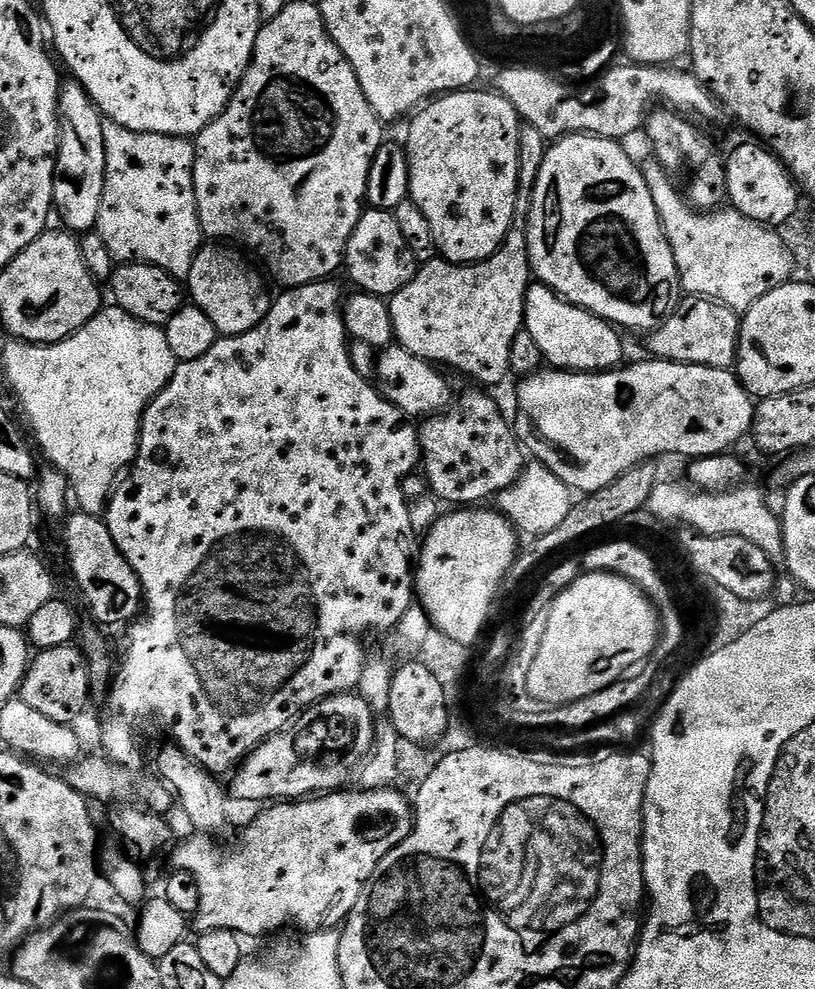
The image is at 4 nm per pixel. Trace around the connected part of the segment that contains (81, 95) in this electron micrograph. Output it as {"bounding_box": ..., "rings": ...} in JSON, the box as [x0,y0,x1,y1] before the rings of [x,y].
{"bounding_box":[52,78,106,234],"rings":[[[68,78],[63,81],[58,102],[60,115],[60,145],[56,147],[56,169],[52,175],[52,202],[55,215],[65,229],[83,234],[95,229],[102,194],[106,186],[106,146],[102,113],[93,104],[88,91]]]}

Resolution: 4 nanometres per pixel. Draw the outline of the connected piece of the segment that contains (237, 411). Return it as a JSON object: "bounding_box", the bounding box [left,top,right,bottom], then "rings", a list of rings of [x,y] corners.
{"bounding_box":[100,278,422,774],"rings":[[[329,278],[329,279],[327,279],[327,280],[315,280],[315,282],[313,282],[313,283],[312,283],[312,284],[303,284],[303,286],[301,286],[301,287],[300,287],[300,288],[289,288],[289,289],[287,289],[287,290],[284,290],[284,291],[281,291],[281,293],[282,293],[282,294],[281,294],[281,296],[280,296],[280,297],[278,297],[278,298],[277,298],[277,296],[276,296],[276,297],[275,297],[275,299],[273,299],[273,300],[272,300],[272,301],[271,301],[271,308],[270,308],[270,310],[269,310],[269,312],[268,312],[268,313],[267,313],[267,314],[266,314],[266,316],[265,316],[265,317],[264,317],[264,318],[262,318],[262,320],[261,320],[261,322],[260,322],[260,324],[258,324],[258,325],[256,325],[256,326],[254,326],[254,328],[253,328],[253,329],[250,329],[250,331],[248,331],[248,332],[246,332],[246,333],[242,333],[242,334],[241,334],[241,336],[225,336],[225,335],[221,335],[221,336],[220,336],[220,337],[219,337],[219,339],[217,339],[217,341],[216,341],[216,344],[215,344],[215,345],[214,345],[214,346],[210,346],[210,350],[206,350],[206,354],[202,354],[202,358],[194,358],[194,359],[193,359],[193,360],[186,360],[186,361],[183,361],[183,362],[180,362],[180,363],[177,363],[177,366],[176,366],[176,369],[175,369],[175,370],[174,370],[174,378],[170,378],[170,382],[169,382],[169,383],[168,383],[168,384],[167,384],[167,385],[166,385],[166,386],[165,386],[165,388],[164,388],[164,389],[162,389],[162,391],[161,391],[161,392],[160,392],[160,393],[158,393],[158,394],[157,394],[157,396],[155,396],[155,397],[154,397],[154,398],[153,398],[153,399],[152,399],[152,401],[151,401],[151,402],[150,402],[150,406],[149,406],[149,407],[148,407],[148,409],[147,409],[147,410],[146,410],[146,411],[145,411],[145,412],[144,412],[144,417],[143,417],[143,418],[142,418],[142,422],[141,422],[141,423],[140,423],[140,445],[139,445],[139,446],[138,446],[138,450],[137,450],[137,451],[136,451],[136,459],[135,459],[135,460],[133,460],[133,461],[132,461],[132,463],[131,463],[131,465],[130,465],[130,471],[129,471],[129,472],[128,472],[128,473],[127,473],[127,475],[125,475],[125,476],[124,476],[124,477],[123,477],[123,479],[121,479],[121,480],[120,480],[120,481],[119,481],[119,483],[117,483],[117,485],[116,485],[116,487],[115,487],[115,488],[113,488],[113,489],[112,489],[112,495],[111,495],[111,496],[109,496],[109,497],[108,497],[108,507],[107,507],[107,508],[105,508],[105,509],[104,509],[104,511],[103,511],[103,513],[102,513],[102,519],[103,519],[103,521],[104,521],[104,523],[105,523],[105,524],[107,524],[107,525],[108,525],[108,529],[109,529],[109,530],[110,530],[110,538],[114,538],[114,542],[115,542],[115,543],[116,543],[116,545],[117,545],[117,546],[118,546],[118,550],[119,550],[119,551],[120,551],[120,553],[121,553],[121,554],[122,554],[122,555],[124,555],[124,557],[125,557],[125,558],[126,558],[126,562],[130,562],[130,566],[131,566],[131,567],[132,567],[132,569],[133,569],[133,570],[134,570],[134,574],[138,574],[138,578],[139,578],[139,579],[140,579],[140,584],[141,584],[141,585],[142,585],[142,586],[143,586],[143,588],[144,588],[144,608],[145,608],[145,609],[146,609],[146,611],[145,611],[145,612],[144,612],[144,613],[143,613],[143,616],[142,616],[142,618],[140,618],[140,619],[137,619],[137,620],[136,620],[136,621],[135,621],[135,623],[133,623],[133,624],[132,624],[132,625],[131,625],[131,627],[129,627],[129,628],[128,628],[128,629],[127,629],[127,631],[128,631],[128,630],[129,630],[129,632],[128,632],[128,645],[126,645],[126,646],[125,646],[125,648],[124,648],[124,657],[122,657],[122,658],[121,658],[121,660],[118,660],[118,671],[117,671],[117,672],[116,672],[116,673],[115,673],[115,676],[114,676],[114,679],[113,679],[113,680],[112,680],[112,681],[111,681],[111,684],[110,684],[110,691],[109,691],[109,692],[108,692],[108,693],[107,693],[107,696],[106,696],[106,699],[108,699],[108,709],[106,709],[106,710],[105,710],[105,712],[104,712],[104,721],[102,721],[102,722],[101,722],[101,724],[100,724],[100,744],[101,744],[101,746],[102,746],[102,747],[104,747],[104,749],[102,749],[102,752],[103,752],[103,755],[104,755],[104,756],[105,756],[105,757],[107,757],[107,759],[109,759],[109,760],[112,760],[112,761],[113,761],[113,762],[115,762],[115,764],[118,764],[118,765],[120,765],[120,767],[122,767],[122,768],[127,768],[127,769],[129,769],[129,770],[137,770],[137,769],[136,769],[136,768],[140,768],[140,767],[142,767],[142,766],[143,766],[143,764],[144,764],[144,756],[143,756],[143,754],[142,754],[142,753],[140,753],[140,728],[144,728],[144,727],[146,727],[146,726],[147,726],[147,724],[161,724],[161,726],[162,726],[162,727],[164,727],[164,728],[165,728],[165,730],[166,730],[166,731],[168,731],[168,732],[169,732],[169,734],[170,734],[170,735],[172,735],[172,736],[173,736],[173,738],[174,738],[174,739],[176,739],[176,740],[173,740],[173,741],[174,741],[174,744],[175,744],[175,747],[178,747],[178,748],[180,748],[180,749],[182,749],[182,751],[184,751],[184,752],[185,752],[185,754],[187,754],[187,755],[188,755],[188,757],[189,757],[189,758],[191,758],[191,760],[195,760],[195,761],[196,761],[196,763],[197,763],[197,764],[199,764],[199,765],[200,765],[200,767],[201,767],[201,768],[204,768],[204,769],[205,769],[205,770],[206,770],[206,771],[207,771],[207,772],[211,772],[211,773],[213,773],[213,774],[221,774],[221,773],[220,773],[220,772],[225,772],[225,774],[228,774],[228,773],[231,773],[231,772],[232,772],[232,771],[233,771],[233,769],[235,769],[235,768],[236,768],[236,767],[237,767],[237,765],[239,765],[239,763],[240,763],[240,761],[241,761],[241,760],[243,760],[243,759],[244,759],[244,757],[246,757],[246,756],[249,756],[249,755],[250,755],[250,753],[251,753],[251,752],[252,752],[252,751],[253,751],[253,750],[255,750],[255,749],[256,749],[256,748],[257,748],[257,746],[258,746],[258,745],[259,745],[259,744],[261,744],[261,743],[262,743],[262,742],[266,742],[266,741],[267,741],[267,740],[269,740],[269,739],[270,739],[270,737],[271,737],[271,736],[273,736],[273,735],[274,735],[274,734],[278,734],[278,733],[279,733],[279,732],[280,732],[280,731],[282,731],[282,730],[283,730],[283,728],[286,728],[286,727],[288,727],[288,725],[289,725],[289,724],[291,724],[291,723],[292,723],[292,721],[293,721],[293,720],[295,720],[295,719],[296,719],[296,717],[297,717],[297,716],[299,716],[299,715],[300,715],[300,713],[302,713],[302,712],[304,712],[304,711],[305,711],[305,710],[306,710],[306,709],[308,709],[308,708],[309,708],[309,706],[310,706],[310,705],[311,705],[311,704],[313,704],[313,703],[314,703],[314,701],[315,701],[315,700],[316,700],[316,699],[317,699],[317,696],[318,696],[318,693],[316,693],[316,684],[324,684],[324,690],[322,690],[322,692],[323,692],[323,695],[324,695],[324,696],[338,696],[338,695],[341,695],[341,694],[348,694],[348,693],[351,693],[351,692],[352,692],[352,691],[353,691],[353,690],[356,690],[356,689],[357,689],[357,688],[358,688],[358,686],[359,686],[359,682],[360,682],[360,679],[361,679],[361,678],[362,678],[362,674],[363,674],[363,670],[364,670],[364,666],[365,666],[365,663],[366,663],[366,655],[365,655],[365,656],[364,656],[364,635],[366,635],[366,634],[367,634],[367,632],[384,632],[384,631],[386,631],[386,630],[387,630],[387,628],[390,628],[390,630],[392,630],[392,629],[395,629],[395,628],[396,628],[396,627],[397,627],[397,624],[398,624],[398,623],[399,623],[399,621],[400,621],[400,620],[401,620],[401,619],[402,619],[402,618],[403,618],[403,615],[404,615],[404,614],[406,614],[406,612],[407,612],[407,611],[410,611],[410,609],[411,609],[411,608],[412,608],[412,606],[413,606],[413,605],[414,605],[414,561],[415,561],[415,560],[416,560],[416,559],[417,559],[417,556],[418,556],[418,534],[417,534],[417,532],[416,532],[416,531],[415,531],[415,530],[414,530],[414,527],[413,527],[413,526],[412,526],[412,525],[411,525],[411,524],[410,524],[410,510],[409,510],[409,508],[408,508],[408,507],[409,507],[409,505],[410,505],[410,501],[409,501],[409,500],[408,500],[408,499],[407,499],[407,498],[406,498],[406,497],[404,497],[404,496],[403,496],[403,480],[404,480],[404,479],[405,479],[405,478],[407,478],[407,476],[408,476],[408,475],[410,475],[410,474],[412,474],[412,473],[415,473],[415,472],[416,472],[416,471],[417,471],[417,468],[418,468],[418,465],[419,465],[419,464],[420,464],[420,463],[421,463],[421,460],[422,460],[422,453],[421,453],[421,451],[420,451],[420,434],[419,434],[419,431],[418,431],[418,428],[417,428],[417,425],[416,425],[416,424],[415,424],[415,423],[413,423],[413,421],[412,421],[412,420],[411,420],[411,419],[409,419],[409,417],[407,417],[407,416],[405,416],[405,414],[404,414],[404,412],[403,412],[403,411],[402,411],[402,410],[398,410],[398,406],[394,406],[394,405],[393,405],[393,404],[391,404],[391,403],[390,403],[390,401],[388,401],[388,400],[387,400],[387,399],[386,399],[386,398],[385,398],[385,396],[382,396],[382,395],[380,395],[380,389],[379,389],[379,387],[377,387],[377,385],[376,385],[376,384],[375,384],[375,383],[373,383],[373,381],[372,381],[372,380],[371,380],[371,379],[369,379],[369,377],[368,377],[368,380],[369,380],[369,381],[368,381],[368,380],[367,380],[367,378],[366,378],[366,377],[364,377],[364,376],[363,376],[363,374],[362,374],[362,373],[360,373],[360,372],[359,372],[359,370],[358,370],[358,369],[356,369],[356,364],[355,364],[355,362],[354,362],[354,361],[352,361],[352,356],[351,356],[351,354],[350,354],[350,353],[348,353],[348,344],[349,344],[349,345],[350,345],[350,337],[349,337],[349,335],[348,335],[348,331],[347,331],[347,330],[345,330],[345,328],[344,328],[344,314],[343,314],[343,311],[342,311],[342,295],[341,295],[341,296],[340,296],[340,288],[339,288],[339,286],[338,286],[338,285],[336,285],[336,284],[335,284],[335,283],[336,283],[336,282],[337,282],[337,281],[336,281],[336,280],[335,280],[335,279],[332,279],[332,278]]]}

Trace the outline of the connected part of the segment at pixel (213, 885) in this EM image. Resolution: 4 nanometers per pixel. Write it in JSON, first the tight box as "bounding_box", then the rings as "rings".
{"bounding_box":[172,788,414,937],"rings":[[[364,788],[360,792],[333,790],[315,798],[295,802],[276,802],[260,812],[244,828],[233,848],[219,848],[208,834],[192,834],[176,849],[173,847],[172,868],[194,874],[202,902],[194,917],[197,933],[232,931],[241,937],[268,936],[287,924],[301,928],[301,933],[336,930],[352,912],[362,894],[365,882],[374,874],[378,862],[412,832],[414,808],[396,788]]]}

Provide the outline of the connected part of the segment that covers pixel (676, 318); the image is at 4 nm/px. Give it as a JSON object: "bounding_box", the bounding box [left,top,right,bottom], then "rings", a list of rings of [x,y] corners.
{"bounding_box":[647,298,741,369],"rings":[[[699,298],[681,299],[672,317],[647,337],[648,348],[652,351],[649,353],[657,360],[731,369],[740,345],[740,322],[741,317],[725,304]]]}

